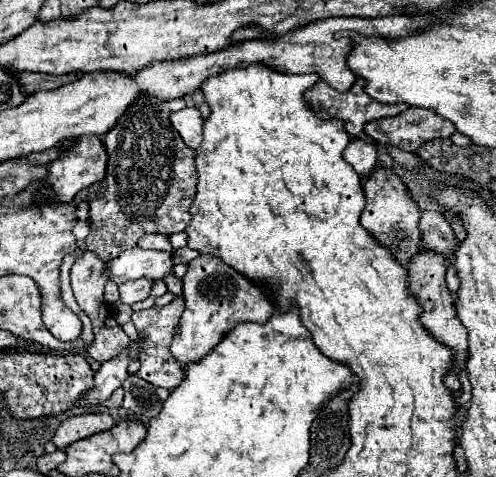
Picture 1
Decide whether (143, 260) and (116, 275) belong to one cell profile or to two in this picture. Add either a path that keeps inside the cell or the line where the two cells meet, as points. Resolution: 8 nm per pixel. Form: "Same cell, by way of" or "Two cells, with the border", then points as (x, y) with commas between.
Same cell, by way of (127, 262)

